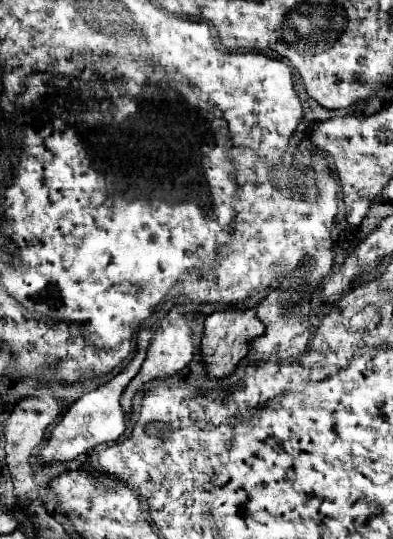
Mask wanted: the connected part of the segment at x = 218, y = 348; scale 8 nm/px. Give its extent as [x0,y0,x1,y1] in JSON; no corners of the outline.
[201,310,265,380]

